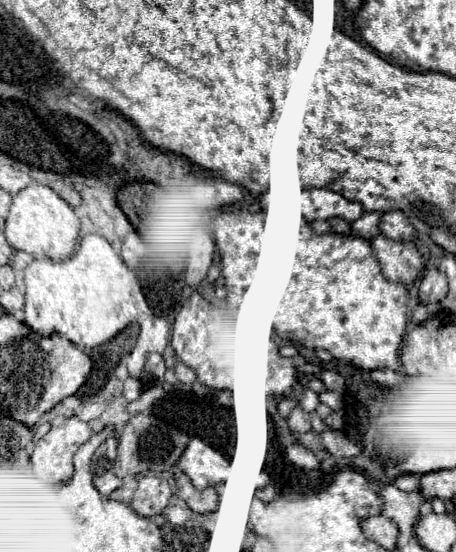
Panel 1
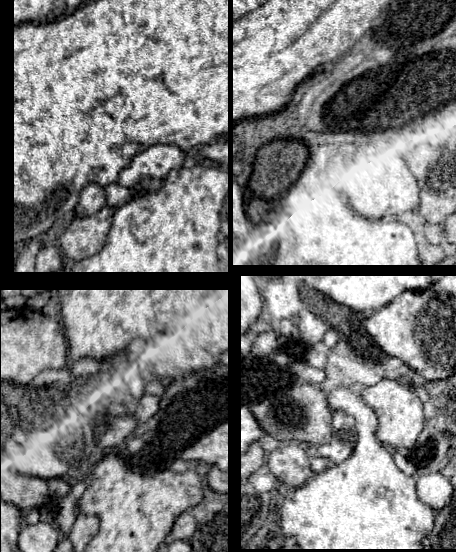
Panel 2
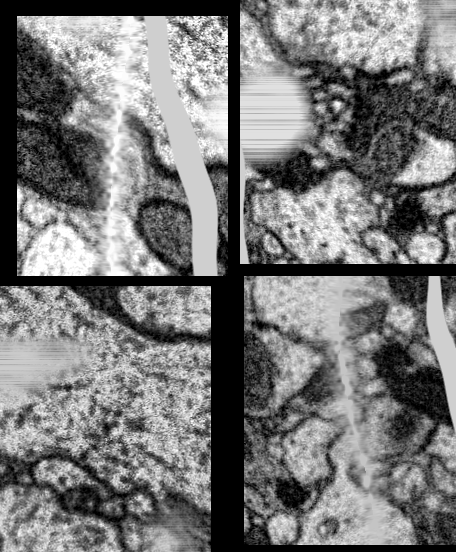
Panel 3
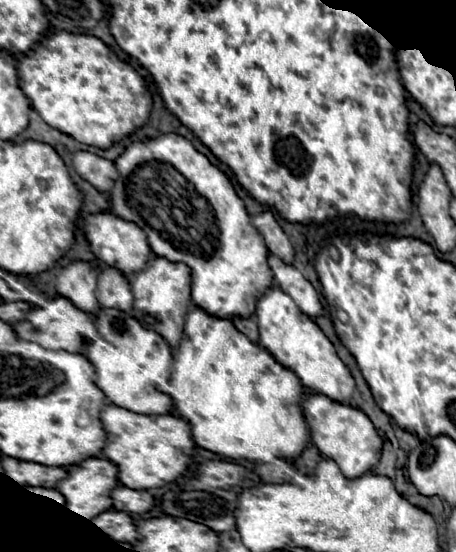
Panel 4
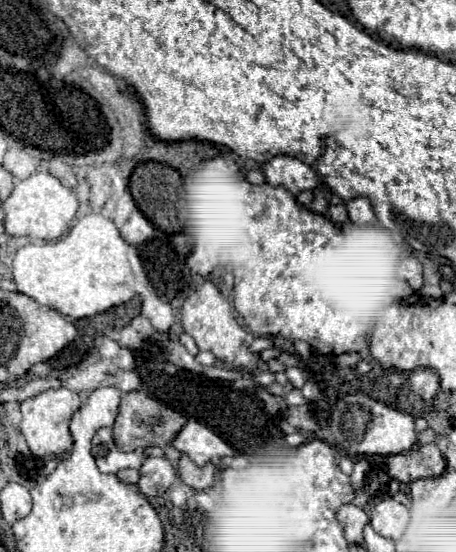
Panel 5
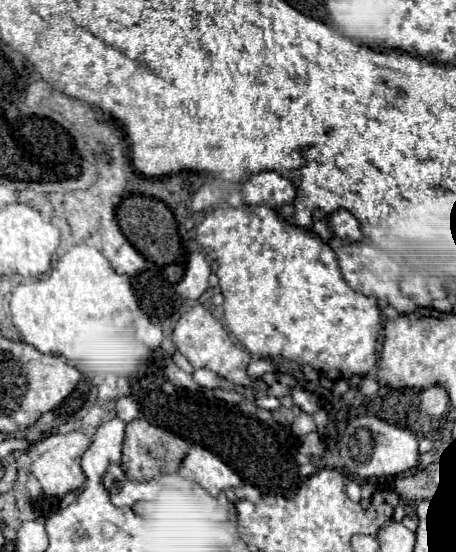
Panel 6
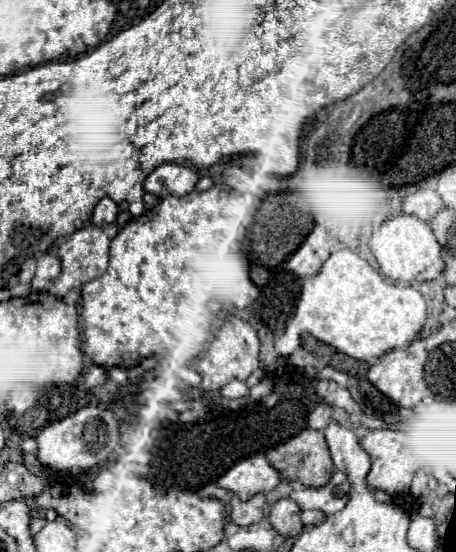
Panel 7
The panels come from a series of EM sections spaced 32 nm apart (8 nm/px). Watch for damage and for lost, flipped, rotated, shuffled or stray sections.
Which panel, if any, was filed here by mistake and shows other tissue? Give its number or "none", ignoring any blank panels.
4

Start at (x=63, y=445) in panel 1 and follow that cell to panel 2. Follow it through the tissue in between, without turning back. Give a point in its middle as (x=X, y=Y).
(x=400, y=417)

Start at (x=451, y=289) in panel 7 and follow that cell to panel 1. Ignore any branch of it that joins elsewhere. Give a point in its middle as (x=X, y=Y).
(x=5, y=277)

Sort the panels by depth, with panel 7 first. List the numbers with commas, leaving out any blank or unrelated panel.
7, 6, 5, 3, 2, 1

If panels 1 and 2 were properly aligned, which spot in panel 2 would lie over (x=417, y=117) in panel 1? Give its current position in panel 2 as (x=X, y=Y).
(x=49, y=80)

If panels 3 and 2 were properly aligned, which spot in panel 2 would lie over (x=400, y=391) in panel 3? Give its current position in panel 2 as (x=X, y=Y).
(x=290, y=380)

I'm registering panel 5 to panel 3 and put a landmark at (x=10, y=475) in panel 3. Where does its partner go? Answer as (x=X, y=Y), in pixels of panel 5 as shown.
(x=243, y=174)

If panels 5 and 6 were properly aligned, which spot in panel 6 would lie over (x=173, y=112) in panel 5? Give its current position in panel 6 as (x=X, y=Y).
(x=158, y=142)

